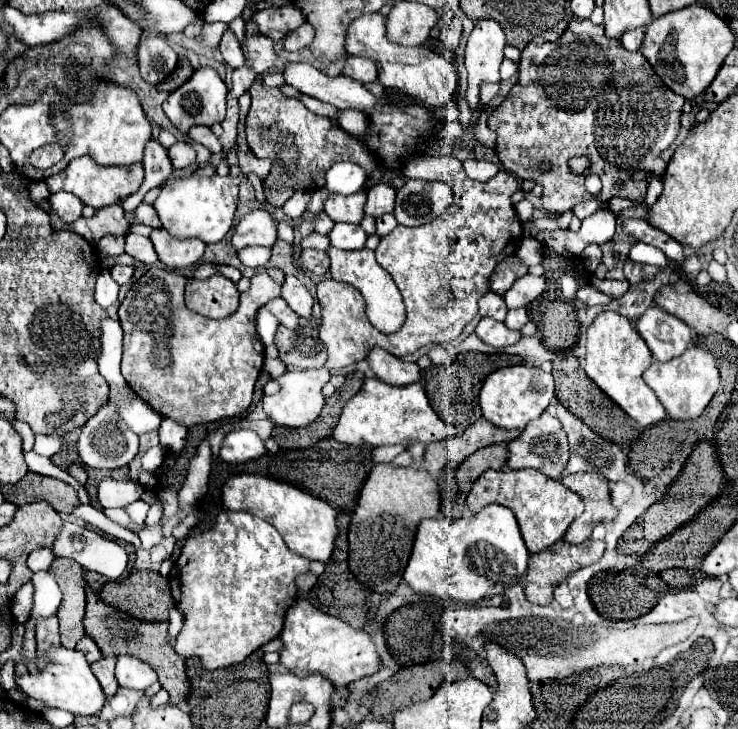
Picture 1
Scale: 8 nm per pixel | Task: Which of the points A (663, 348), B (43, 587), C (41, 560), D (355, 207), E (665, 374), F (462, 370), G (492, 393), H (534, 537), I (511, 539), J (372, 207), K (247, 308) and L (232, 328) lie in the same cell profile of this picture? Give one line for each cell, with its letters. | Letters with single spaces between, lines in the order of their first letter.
A
B
C
D
E
F
G
H
I
J
K L

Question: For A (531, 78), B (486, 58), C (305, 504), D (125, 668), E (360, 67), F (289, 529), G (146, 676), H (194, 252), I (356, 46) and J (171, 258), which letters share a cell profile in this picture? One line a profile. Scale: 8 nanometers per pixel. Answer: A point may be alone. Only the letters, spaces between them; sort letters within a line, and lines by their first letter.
A
B
C F
D G
E
H J
I

